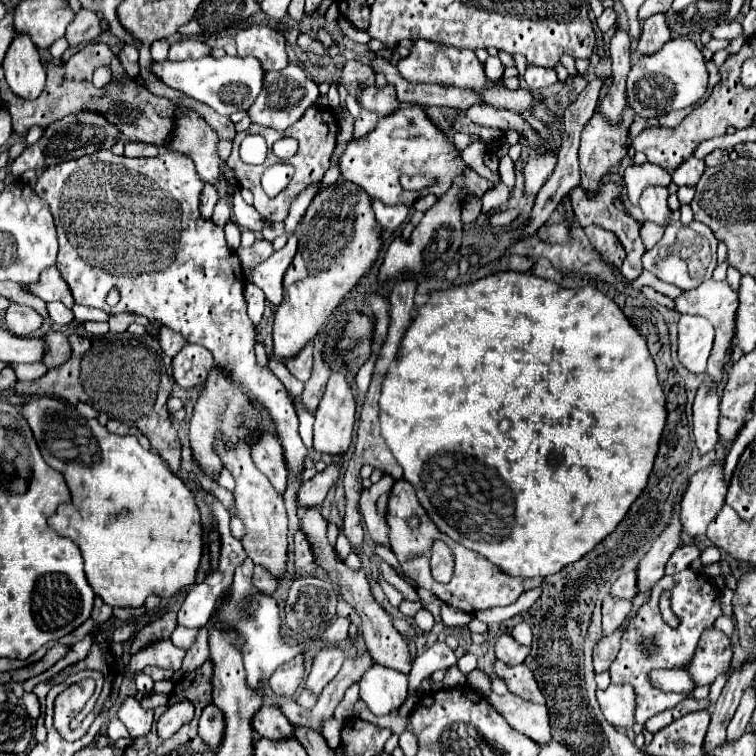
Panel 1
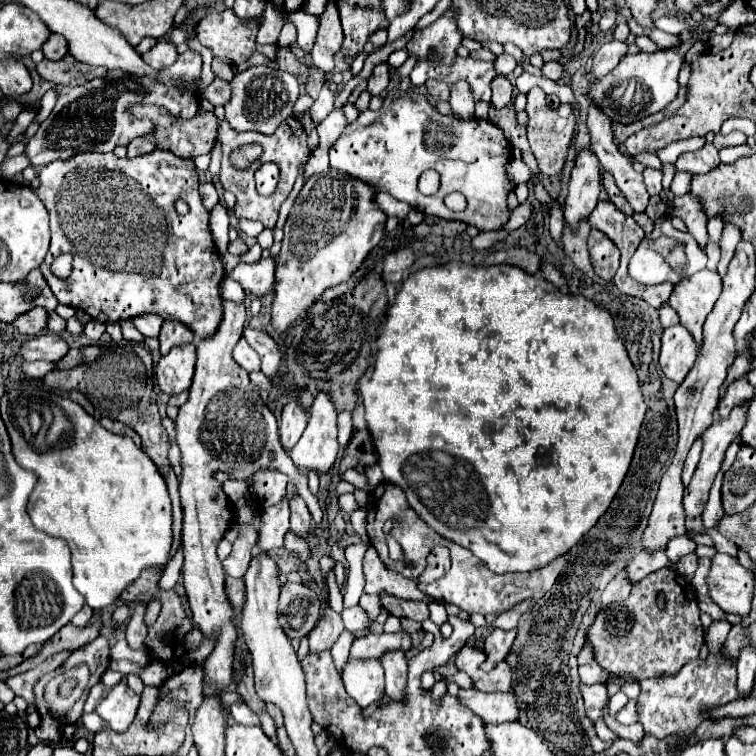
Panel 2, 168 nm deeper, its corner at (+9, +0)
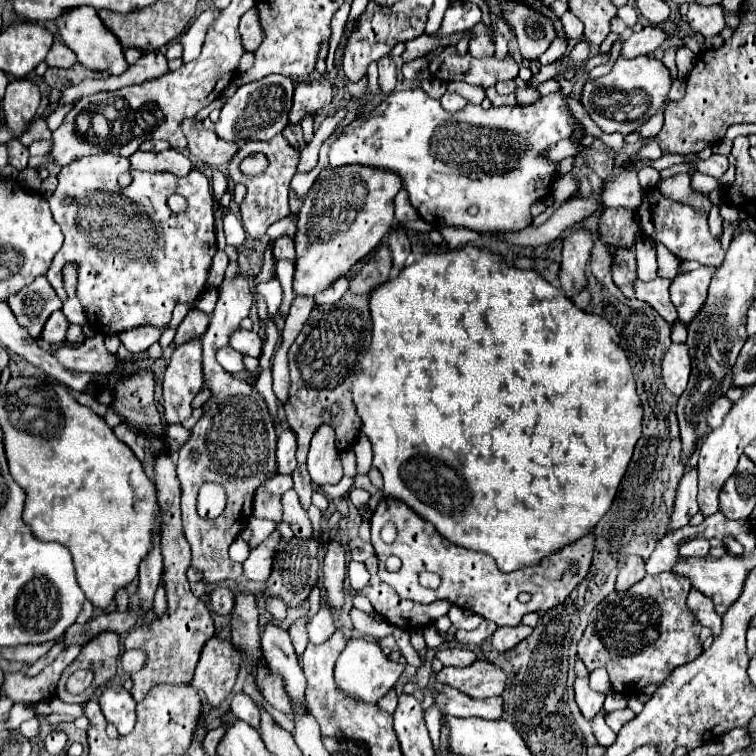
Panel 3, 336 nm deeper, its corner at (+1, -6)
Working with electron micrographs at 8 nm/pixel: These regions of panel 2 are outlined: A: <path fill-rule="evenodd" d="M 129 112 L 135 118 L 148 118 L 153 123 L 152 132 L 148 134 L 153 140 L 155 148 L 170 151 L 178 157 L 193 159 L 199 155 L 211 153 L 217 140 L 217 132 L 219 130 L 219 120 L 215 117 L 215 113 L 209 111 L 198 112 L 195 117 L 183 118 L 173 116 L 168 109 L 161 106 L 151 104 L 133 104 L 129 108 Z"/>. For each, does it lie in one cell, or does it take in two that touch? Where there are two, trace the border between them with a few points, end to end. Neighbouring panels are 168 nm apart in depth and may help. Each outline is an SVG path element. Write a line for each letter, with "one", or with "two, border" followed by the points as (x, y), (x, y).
A: one

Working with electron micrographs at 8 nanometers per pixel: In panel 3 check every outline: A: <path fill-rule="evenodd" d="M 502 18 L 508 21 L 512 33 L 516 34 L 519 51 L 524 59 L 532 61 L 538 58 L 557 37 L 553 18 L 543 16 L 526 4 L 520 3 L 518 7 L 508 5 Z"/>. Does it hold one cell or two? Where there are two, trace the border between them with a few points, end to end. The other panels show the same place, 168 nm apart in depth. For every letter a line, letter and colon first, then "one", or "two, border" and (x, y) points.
A: one

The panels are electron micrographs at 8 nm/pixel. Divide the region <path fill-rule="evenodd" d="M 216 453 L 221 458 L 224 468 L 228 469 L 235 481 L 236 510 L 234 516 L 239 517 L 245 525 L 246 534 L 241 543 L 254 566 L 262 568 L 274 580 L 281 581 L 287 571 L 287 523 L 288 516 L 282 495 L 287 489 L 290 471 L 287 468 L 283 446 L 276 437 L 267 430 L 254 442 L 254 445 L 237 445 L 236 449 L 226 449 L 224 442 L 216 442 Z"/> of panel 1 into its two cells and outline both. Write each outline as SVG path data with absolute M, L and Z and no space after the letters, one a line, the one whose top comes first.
M267 430L250 446L253 463L257 469L269 479L278 495L283 495L287 489L290 471L287 468L283 446L276 437Z
M216 442L216 453L221 458L224 468L228 469L235 481L235 490L232 495L235 498L236 510L234 516L239 517L245 525L246 534L241 543L254 566L262 568L269 573L274 580L281 581L287 571L287 523L288 516L283 497L278 495L269 479L257 469L252 461L250 446L247 444L237 445L236 449L226 449L224 442Z

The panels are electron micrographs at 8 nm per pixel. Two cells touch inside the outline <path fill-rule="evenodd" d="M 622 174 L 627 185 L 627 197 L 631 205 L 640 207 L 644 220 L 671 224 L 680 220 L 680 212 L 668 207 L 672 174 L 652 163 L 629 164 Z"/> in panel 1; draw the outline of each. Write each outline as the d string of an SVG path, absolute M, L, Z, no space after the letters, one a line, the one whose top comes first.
M652 163L644 165L629 164L622 174L627 185L627 197L631 205L640 207L639 200L641 192L649 186L663 186L669 188L672 184L672 174Z
M649 186L641 192L639 205L644 220L655 223L671 224L680 220L680 212L668 207L668 198L671 196L669 188L663 186Z

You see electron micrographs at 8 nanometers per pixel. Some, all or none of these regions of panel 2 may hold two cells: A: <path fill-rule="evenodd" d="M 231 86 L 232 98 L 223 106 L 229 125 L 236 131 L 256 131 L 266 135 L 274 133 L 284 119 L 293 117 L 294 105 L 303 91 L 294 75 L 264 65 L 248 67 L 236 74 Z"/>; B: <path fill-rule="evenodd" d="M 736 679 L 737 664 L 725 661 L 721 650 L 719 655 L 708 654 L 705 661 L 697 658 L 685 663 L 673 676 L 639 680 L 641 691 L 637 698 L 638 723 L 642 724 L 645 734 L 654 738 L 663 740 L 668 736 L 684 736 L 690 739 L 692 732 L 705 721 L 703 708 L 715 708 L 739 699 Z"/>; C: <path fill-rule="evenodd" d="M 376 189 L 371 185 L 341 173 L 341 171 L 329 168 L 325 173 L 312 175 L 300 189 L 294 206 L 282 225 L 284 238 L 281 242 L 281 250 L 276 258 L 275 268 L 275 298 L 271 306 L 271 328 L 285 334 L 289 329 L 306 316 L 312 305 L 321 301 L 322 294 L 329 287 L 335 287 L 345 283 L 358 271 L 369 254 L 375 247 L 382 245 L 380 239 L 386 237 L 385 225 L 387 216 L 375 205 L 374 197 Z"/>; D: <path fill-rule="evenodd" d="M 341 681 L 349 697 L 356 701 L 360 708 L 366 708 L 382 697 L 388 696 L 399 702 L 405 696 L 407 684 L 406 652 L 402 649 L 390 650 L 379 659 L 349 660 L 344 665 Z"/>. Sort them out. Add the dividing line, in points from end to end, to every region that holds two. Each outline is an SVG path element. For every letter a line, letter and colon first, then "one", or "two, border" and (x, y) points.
A: one
B: one
C: one
D: two, border (379, 659), (384, 673), (384, 691), (386, 695)

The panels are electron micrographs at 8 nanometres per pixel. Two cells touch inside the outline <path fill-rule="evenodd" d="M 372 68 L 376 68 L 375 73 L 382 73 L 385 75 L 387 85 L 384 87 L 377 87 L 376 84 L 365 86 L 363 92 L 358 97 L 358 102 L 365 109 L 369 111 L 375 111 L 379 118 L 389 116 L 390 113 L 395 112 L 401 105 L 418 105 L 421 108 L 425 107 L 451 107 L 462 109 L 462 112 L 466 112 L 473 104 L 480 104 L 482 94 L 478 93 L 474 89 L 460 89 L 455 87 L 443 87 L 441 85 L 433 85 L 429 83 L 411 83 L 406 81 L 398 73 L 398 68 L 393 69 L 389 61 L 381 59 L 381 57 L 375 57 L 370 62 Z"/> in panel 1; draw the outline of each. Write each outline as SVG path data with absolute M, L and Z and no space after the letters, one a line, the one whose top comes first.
M375 57L370 62L375 73L385 75L387 82L395 86L397 100L401 105L418 105L425 107L451 107L462 109L466 112L473 104L480 104L482 94L474 89L460 89L455 87L443 87L429 83L411 83L406 81L398 73L398 68L393 69L389 61Z
M389 82L384 87L377 87L376 84L365 86L358 102L365 109L375 111L379 118L389 116L401 106L397 100L395 86Z

